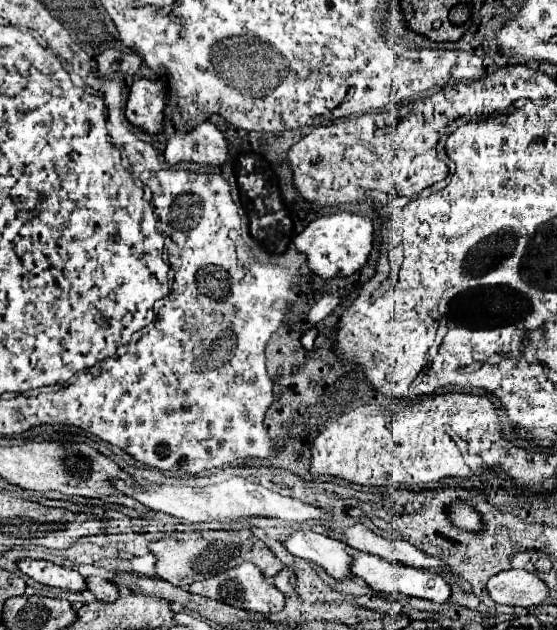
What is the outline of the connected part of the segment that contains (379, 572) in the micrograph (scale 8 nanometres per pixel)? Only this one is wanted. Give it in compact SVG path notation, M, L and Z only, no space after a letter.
M354 552L352 556L352 574L360 576L368 582L368 586L376 592L384 592L390 596L398 596L398 594L406 594L406 596L416 596L416 598L426 598L432 602L448 602L450 600L450 586L448 582L438 576L436 572L422 572L422 568L406 568L404 564L394 564L388 560L382 560L380 556L370 556L368 552Z

